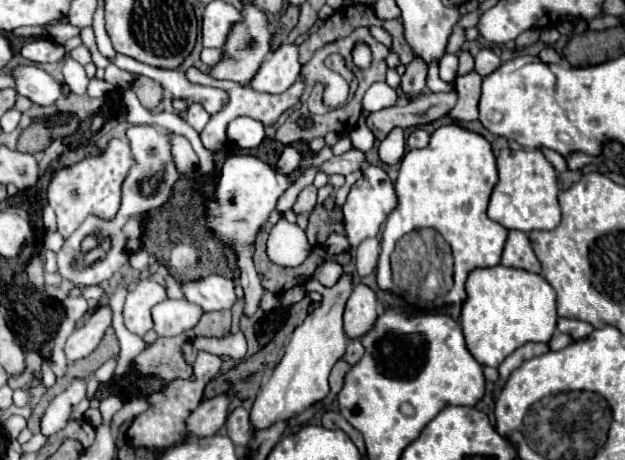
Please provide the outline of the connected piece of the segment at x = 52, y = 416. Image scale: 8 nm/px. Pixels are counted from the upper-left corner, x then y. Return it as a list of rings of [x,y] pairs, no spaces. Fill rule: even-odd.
[[[74,379],[66,391],[62,391],[50,401],[40,421],[40,433],[50,437],[50,435],[56,435],[62,427],[66,427],[66,423],[70,421],[72,409],[84,397],[86,397],[86,383],[82,379]]]

